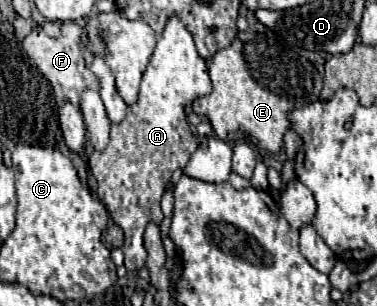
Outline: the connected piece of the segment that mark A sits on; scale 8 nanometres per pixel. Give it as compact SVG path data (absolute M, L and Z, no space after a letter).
M171 17L143 73L137 103L129 107L123 123L111 125L111 141L107 149L89 157L91 173L99 183L97 197L125 233L121 249L125 253L125 269L129 273L139 271L145 265L147 251L143 247L143 233L147 223L159 225L163 221L159 203L171 173L187 165L189 157L199 147L189 129L185 107L207 93L211 93L207 63L199 57L193 37L185 25L177 17Z

